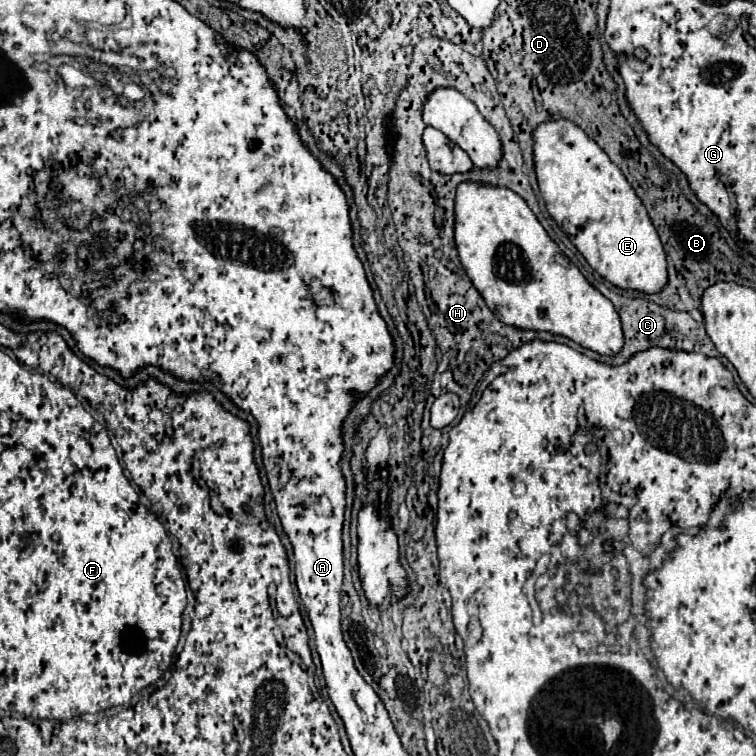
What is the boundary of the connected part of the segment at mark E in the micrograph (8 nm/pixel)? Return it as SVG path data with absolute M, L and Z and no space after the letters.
M550 120L540 124L534 132L534 168L540 186L540 194L546 202L546 210L556 222L566 222L564 230L578 252L586 258L586 262L608 282L618 288L632 288L646 294L660 292L666 282L666 254L662 242L658 238L656 228L652 226L648 212L634 188L622 174L622 170L608 158L608 154L574 122L570 120Z

